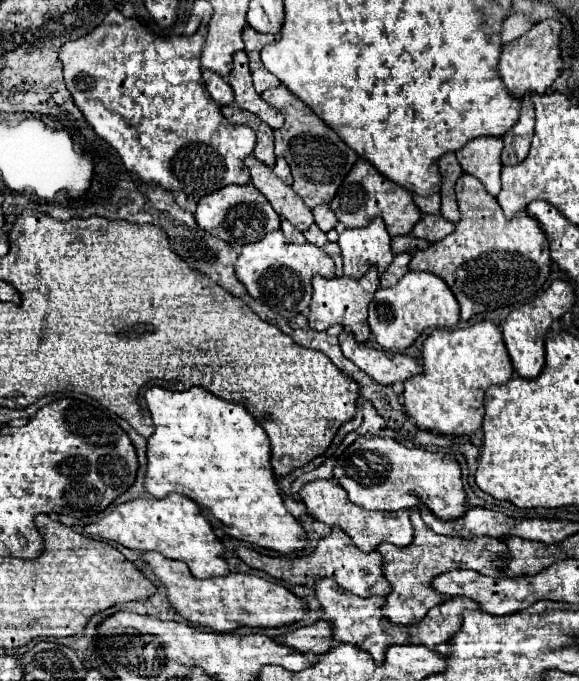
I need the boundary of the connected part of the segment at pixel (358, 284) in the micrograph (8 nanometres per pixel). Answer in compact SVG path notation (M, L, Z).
M370 268L360 280L342 276L342 278L324 278L324 276L314 276L312 280L314 286L314 296L310 302L310 314L308 314L308 324L314 330L328 330L334 324L346 326L352 330L358 342L366 342L370 336L370 326L368 326L368 304L374 298L374 292L378 290L378 270Z

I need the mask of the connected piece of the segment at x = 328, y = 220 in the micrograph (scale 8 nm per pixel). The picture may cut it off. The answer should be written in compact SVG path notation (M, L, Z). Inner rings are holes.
M320 204L312 212L314 212L314 222L322 228L322 232L332 230L336 226L336 222L338 222L332 208L330 208L330 204Z

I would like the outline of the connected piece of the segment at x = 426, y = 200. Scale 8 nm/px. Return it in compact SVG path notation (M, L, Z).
M440 194L414 196L414 202L422 214L438 214L440 212Z

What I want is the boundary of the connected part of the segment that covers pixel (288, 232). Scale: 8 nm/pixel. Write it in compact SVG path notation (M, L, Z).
M282 218L282 228L280 228L282 232L284 232L284 236L286 236L286 240L288 242L292 242L292 244L304 244L306 242L306 238L304 238L304 234L300 232L300 230L296 230L286 218Z

